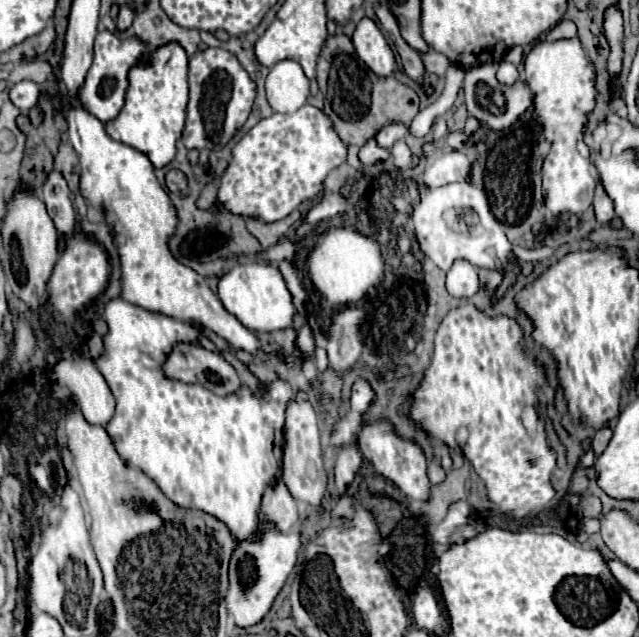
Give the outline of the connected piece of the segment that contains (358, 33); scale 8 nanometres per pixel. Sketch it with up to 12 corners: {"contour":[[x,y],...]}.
{"contour":[[361,18],[351,36],[357,56],[391,76],[395,56],[377,24]]}

